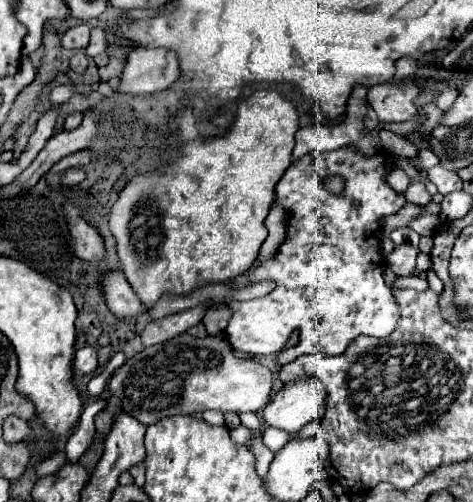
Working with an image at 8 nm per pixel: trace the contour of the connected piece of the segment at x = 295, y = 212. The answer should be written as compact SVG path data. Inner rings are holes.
M352 147L328 151L328 153L310 153L292 163L292 167L284 173L284 177L276 185L276 201L290 213L286 239L280 245L278 253L266 259L260 267L250 269L248 273L234 279L234 287L246 287L262 279L272 279L276 289L260 299L252 301L230 301L232 317L226 327L226 337L236 351L252 353L252 355L272 355L280 353L294 329L304 333L312 333L312 353L320 355L342 355L346 347L358 335L386 337L394 331L394 323L398 319L398 305L392 299L390 289L384 285L384 257L378 253L380 243L380 219L386 215L398 213L406 199L396 193L392 187L384 183L388 173L386 157L376 153L366 157ZM324 175L342 175L346 179L346 187L342 195L332 195L322 189Z

